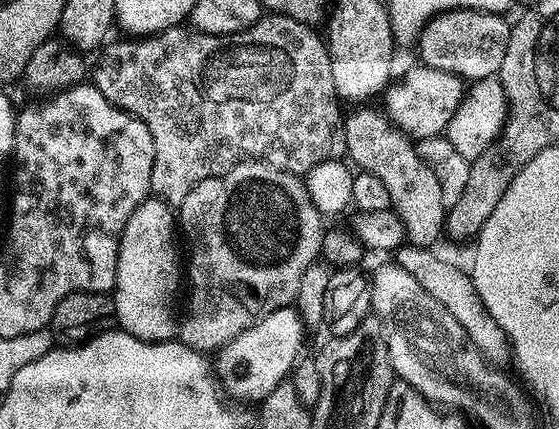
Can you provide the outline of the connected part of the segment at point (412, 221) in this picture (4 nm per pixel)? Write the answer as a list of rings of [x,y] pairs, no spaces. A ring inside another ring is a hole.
[[[357,108],[353,115],[346,117],[343,122],[343,142],[349,149],[348,161],[357,170],[371,172],[371,176],[379,176],[391,196],[391,208],[403,222],[405,242],[411,246],[433,248],[438,244],[437,237],[442,237],[445,228],[445,215],[447,208],[443,204],[443,188],[439,188],[439,180],[435,180],[435,172],[419,156],[415,142],[409,135],[394,126],[380,109],[365,110],[369,108]]]

